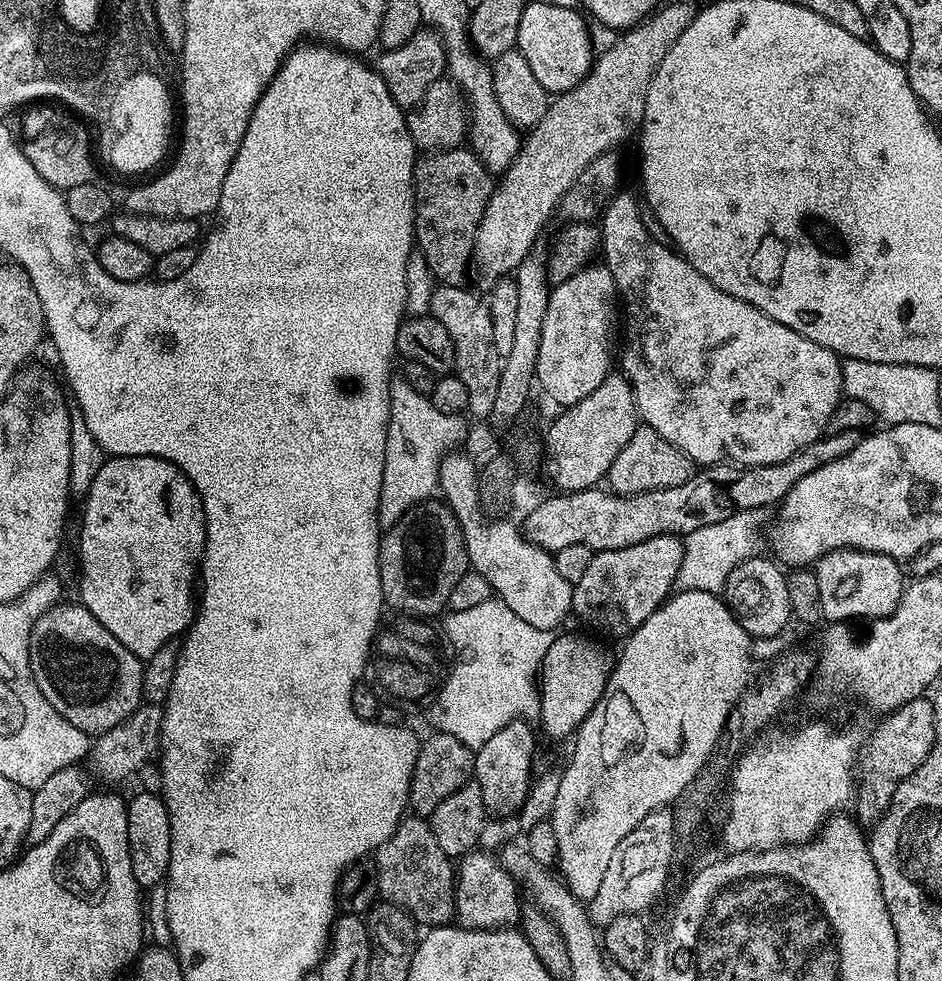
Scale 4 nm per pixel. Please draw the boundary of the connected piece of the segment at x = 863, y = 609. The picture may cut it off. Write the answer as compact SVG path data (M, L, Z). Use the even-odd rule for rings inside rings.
M839 548L827 552L814 565L818 591L822 594L823 619L828 622L856 622L861 618L865 621L881 620L883 616L894 614L906 587L904 572L900 568L903 568L901 561L877 552L857 552L855 548Z

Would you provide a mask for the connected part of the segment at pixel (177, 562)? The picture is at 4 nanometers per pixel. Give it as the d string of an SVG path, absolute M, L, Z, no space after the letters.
M118 456L115 458L105 459L104 464L98 470L98 474L92 479L92 485L88 491L84 504L84 525L80 528L80 596L79 603L90 610L90 614L94 614L94 618L98 618L98 622L102 622L102 626L106 626L106 630L110 630L110 634L114 634L114 638L118 638L118 642L122 646L126 646L126 650L130 650L134 655L141 658L151 658L160 647L166 642L177 639L181 634L187 632L188 625L192 623L194 615L194 566L199 565L200 558L204 554L204 507L200 501L200 496L196 493L194 485L188 481L188 475L184 473L178 466L174 466L168 460L163 460L157 456Z

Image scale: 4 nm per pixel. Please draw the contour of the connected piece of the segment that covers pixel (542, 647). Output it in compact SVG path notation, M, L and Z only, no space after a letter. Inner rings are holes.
M499 598L481 602L471 610L449 611L444 618L443 635L446 640L448 635L456 651L456 665L453 668L451 665L431 701L433 729L450 734L475 750L511 720L539 713L540 665L546 658L546 650L550 650L553 633L530 626Z

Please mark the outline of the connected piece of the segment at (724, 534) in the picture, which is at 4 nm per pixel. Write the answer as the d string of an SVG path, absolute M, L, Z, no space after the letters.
M739 512L722 522L714 522L714 526L702 526L683 537L684 553L675 587L685 592L723 593L730 574L742 561L752 559L757 551L756 528L752 519L749 513Z

